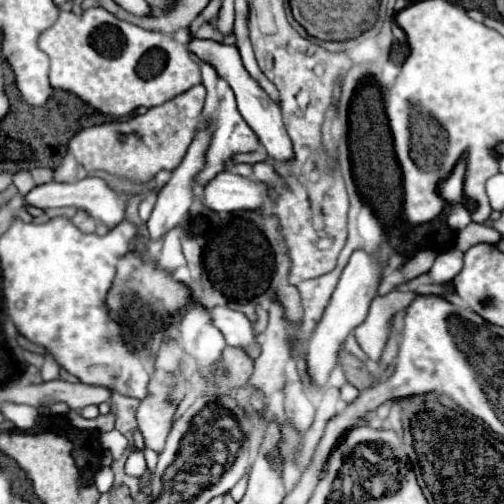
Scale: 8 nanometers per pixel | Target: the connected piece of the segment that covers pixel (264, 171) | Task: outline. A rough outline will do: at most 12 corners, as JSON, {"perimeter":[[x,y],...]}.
{"perimeter":[[267,162],[253,166],[253,176],[259,182],[271,182],[287,188],[283,178]]}

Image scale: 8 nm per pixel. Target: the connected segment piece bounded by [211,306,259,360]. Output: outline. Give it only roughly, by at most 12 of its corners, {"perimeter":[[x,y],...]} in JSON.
{"perimeter":[[215,306],[211,320],[229,346],[253,360],[259,356],[251,322],[245,314]]}

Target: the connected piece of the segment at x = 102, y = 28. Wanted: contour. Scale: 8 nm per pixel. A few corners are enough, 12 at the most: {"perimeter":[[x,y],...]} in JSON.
{"perimeter":[[103,6],[41,34],[53,88],[111,116],[201,82],[185,44]]}

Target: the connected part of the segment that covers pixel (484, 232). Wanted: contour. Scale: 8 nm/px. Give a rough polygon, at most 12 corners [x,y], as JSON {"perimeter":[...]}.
{"perimeter":[[467,224],[457,248],[467,252],[477,244],[497,244],[499,232],[483,224]]}

